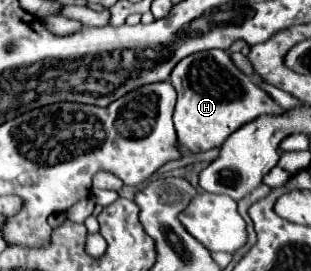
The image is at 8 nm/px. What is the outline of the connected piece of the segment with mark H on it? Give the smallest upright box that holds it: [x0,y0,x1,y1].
[169,50,285,152]

